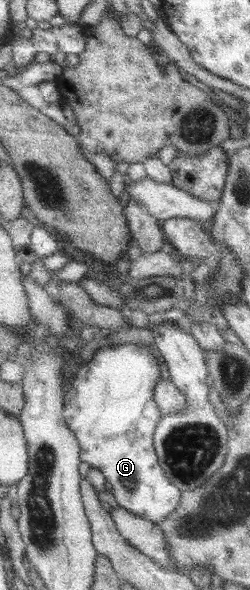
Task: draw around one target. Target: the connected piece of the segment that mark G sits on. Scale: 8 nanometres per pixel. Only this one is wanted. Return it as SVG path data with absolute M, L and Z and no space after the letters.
M140 342L104 346L76 372L75 379L65 394L66 423L81 444L81 459L91 468L97 468L103 473L108 489L120 506L155 523L170 516L182 498L181 488L166 476L154 442L154 435L164 416L154 398L155 388L160 381L160 364L145 344Z

